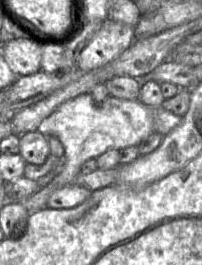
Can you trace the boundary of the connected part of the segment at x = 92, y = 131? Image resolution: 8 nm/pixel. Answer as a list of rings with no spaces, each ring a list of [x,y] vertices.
[[[81,94],[57,107],[39,124],[37,130],[47,137],[57,137],[63,144],[62,170],[51,181],[54,187],[61,188],[74,182],[86,160],[97,158],[110,149],[121,150],[132,145],[138,146],[155,132],[154,114],[153,108],[139,99],[123,100],[109,96],[103,101],[96,101],[90,94]]]

